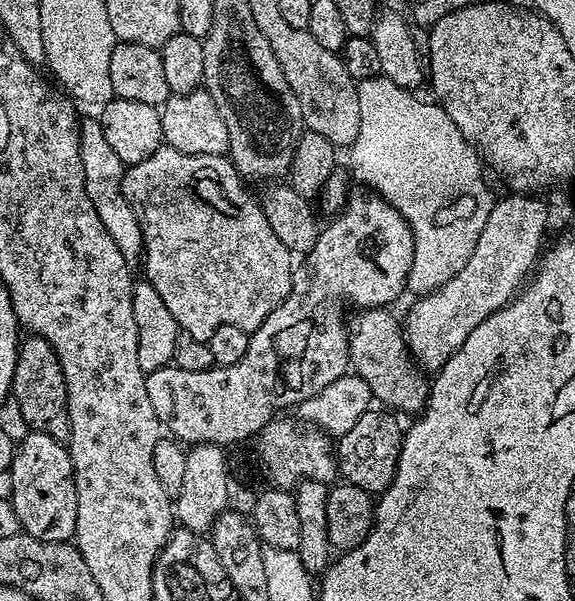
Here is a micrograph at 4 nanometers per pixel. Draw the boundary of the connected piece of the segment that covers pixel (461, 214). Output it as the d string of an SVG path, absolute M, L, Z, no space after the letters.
M381 74L359 80L357 86L360 134L356 134L348 149L350 164L362 183L359 185L369 186L377 195L383 196L410 224L414 235L414 257L406 287L411 293L416 292L414 294L430 293L448 282L468 262L488 219L492 197L482 177L484 165L441 104L429 99L421 100L411 89L396 86L396 82Z

